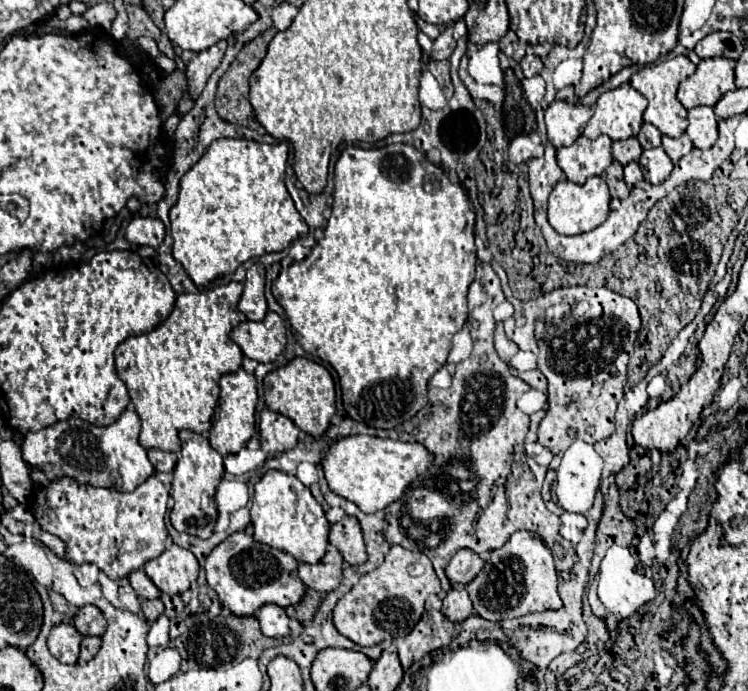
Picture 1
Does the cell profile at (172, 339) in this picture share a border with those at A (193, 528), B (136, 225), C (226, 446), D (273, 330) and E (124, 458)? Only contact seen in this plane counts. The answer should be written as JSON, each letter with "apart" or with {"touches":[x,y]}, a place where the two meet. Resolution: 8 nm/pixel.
{"A":{"touches":[191,431]},"B":"apart","C":{"touches":[219,395]},"D":{"touches":[234,341]},"E":{"touches":[140,427]}}

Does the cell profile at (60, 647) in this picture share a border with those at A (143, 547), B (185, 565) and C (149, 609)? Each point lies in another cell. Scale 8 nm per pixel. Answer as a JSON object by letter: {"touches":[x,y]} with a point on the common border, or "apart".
{"A":"apart","B":"apart","C":"apart"}

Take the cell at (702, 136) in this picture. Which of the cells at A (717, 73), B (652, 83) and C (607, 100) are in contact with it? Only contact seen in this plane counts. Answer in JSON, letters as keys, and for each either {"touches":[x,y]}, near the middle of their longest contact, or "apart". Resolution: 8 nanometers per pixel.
{"A":{"touches":[700,105]},"B":{"touches":[687,120]},"C":"apart"}

